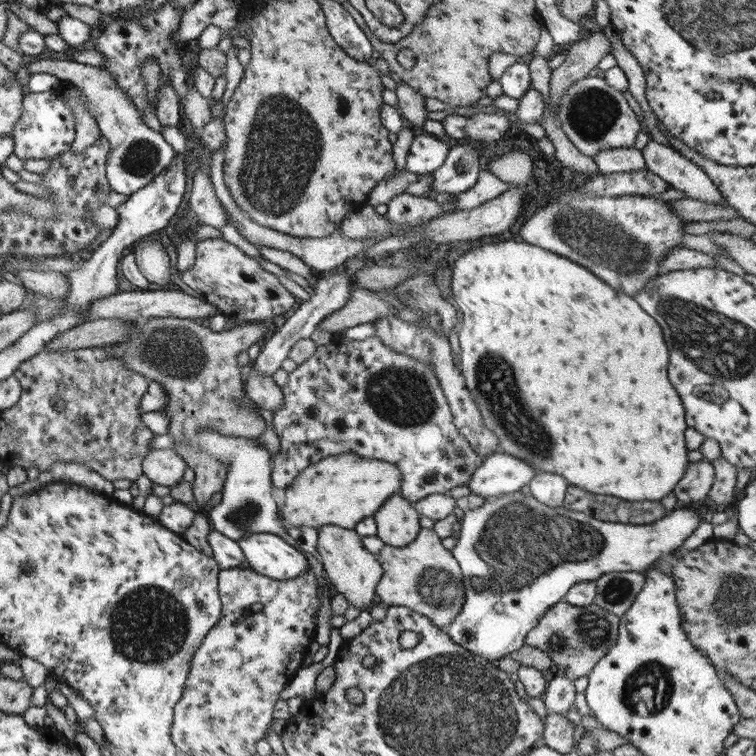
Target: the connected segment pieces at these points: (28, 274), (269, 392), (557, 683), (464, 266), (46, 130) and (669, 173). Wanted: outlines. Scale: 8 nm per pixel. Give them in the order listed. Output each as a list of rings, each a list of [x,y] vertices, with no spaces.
[[[18,270],[15,272],[20,282],[36,295],[46,296],[50,300],[65,300],[69,285],[64,275],[58,271],[36,272],[34,270]]]
[[[245,369],[245,391],[251,400],[261,409],[275,413],[283,401],[282,389],[270,376],[260,376]]]
[[[556,673],[555,677],[547,683],[542,699],[549,711],[566,715],[574,706],[576,694],[574,681],[564,674]]]
[[[521,239],[503,240],[482,244],[468,250],[455,261],[452,270],[452,296],[462,312],[462,323],[457,334],[461,346],[462,365],[459,372],[466,386],[476,399],[484,426],[496,436],[500,452],[530,463],[538,473],[561,474],[570,485],[596,494],[610,494],[629,501],[660,501],[673,492],[684,476],[690,462],[685,440],[686,424],[682,400],[668,382],[668,348],[662,338],[662,330],[654,318],[650,318],[634,298],[618,294],[608,284],[598,280],[587,268],[550,252],[545,248],[528,244]]]
[[[60,80],[58,86],[52,87],[46,92],[28,93],[24,95],[22,112],[20,118],[16,121],[12,132],[14,138],[13,153],[23,161],[28,160],[29,158],[32,158],[32,160],[52,160],[71,150],[71,144],[75,139],[77,120],[73,115],[71,106],[64,100],[62,83],[66,82]]]
[[[651,140],[641,151],[647,169],[660,176],[671,188],[681,190],[691,199],[729,205],[707,174],[674,148]]]

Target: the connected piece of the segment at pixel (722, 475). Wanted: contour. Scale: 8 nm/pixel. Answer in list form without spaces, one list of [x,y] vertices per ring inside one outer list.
[[[723,456],[711,462],[715,470],[715,477],[710,487],[708,498],[712,500],[712,506],[728,504],[736,499],[737,468],[732,466]]]

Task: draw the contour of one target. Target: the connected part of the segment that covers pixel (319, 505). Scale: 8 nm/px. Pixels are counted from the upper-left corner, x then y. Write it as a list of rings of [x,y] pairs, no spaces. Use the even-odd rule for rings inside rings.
[[[336,454],[307,466],[285,488],[286,497],[280,514],[291,525],[308,525],[320,528],[324,524],[354,529],[365,518],[374,513],[389,499],[399,494],[402,488],[401,472],[392,463],[358,456]]]

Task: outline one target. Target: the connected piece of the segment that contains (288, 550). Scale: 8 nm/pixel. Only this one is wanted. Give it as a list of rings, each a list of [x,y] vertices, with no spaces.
[[[254,533],[237,543],[249,566],[256,573],[274,580],[294,580],[302,576],[313,560],[277,534]]]

